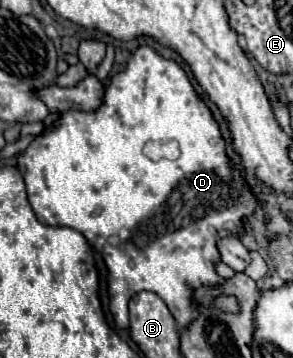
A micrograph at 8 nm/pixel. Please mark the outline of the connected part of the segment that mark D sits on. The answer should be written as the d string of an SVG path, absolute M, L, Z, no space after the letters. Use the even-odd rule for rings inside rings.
M141 45L137 47L137 51L131 55L127 67L123 71L119 71L117 75L113 75L109 79L109 83L105 85L105 91L103 91L103 101L101 105L87 113L87 111L63 111L59 115L59 119L55 121L55 125L45 131L45 135L37 135L31 145L17 157L17 165L21 169L21 173L25 175L25 185L29 189L29 203L37 215L37 219L45 225L51 225L51 227L71 227L75 231L79 231L97 251L103 253L105 257L105 263L107 263L107 269L109 269L109 301L111 301L111 313L115 317L115 325L119 329L127 329L129 327L129 309L127 309L127 303L133 295L137 295L139 291L153 291L157 293L169 307L169 311L175 315L177 319L177 325L181 329L187 329L197 317L199 317L199 311L201 311L201 303L195 299L195 291L199 291L201 287L221 287L225 285L225 279L217 275L215 271L215 265L221 261L221 253L219 253L219 241L221 239L227 239L227 237L243 237L245 235L245 229L241 225L241 219L245 219L247 215L255 213L257 207L263 205L261 199L255 197L253 193L253 187L251 183L247 181L245 173L239 171L237 167L231 165L229 161L229 155L227 155L227 143L221 135L221 129L217 125L217 121L213 119L213 113L211 109L205 105L205 101L201 99L201 95L193 89L189 77L187 77L187 71L181 67L181 63L177 63L175 59L165 59L161 57L153 47L149 45ZM175 139L179 143L179 149L181 149L181 155L177 161L149 161L145 155L143 155L143 145L149 143L149 141L171 141ZM115 235L119 237L119 245L113 247L107 243L107 239Z

